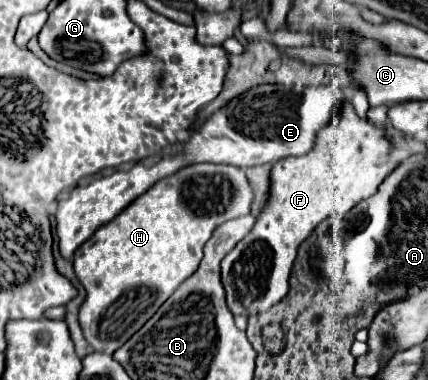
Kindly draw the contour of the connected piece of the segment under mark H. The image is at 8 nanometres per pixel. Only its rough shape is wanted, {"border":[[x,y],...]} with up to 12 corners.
{"border":[[242,169],[158,181],[74,253],[112,355],[248,215]]}

